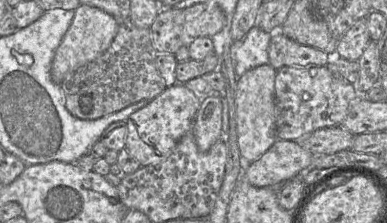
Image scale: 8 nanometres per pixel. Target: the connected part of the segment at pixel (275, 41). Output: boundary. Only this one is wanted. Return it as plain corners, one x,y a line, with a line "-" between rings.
277,30
271,33
268,47
269,64
276,70
283,66
324,66
334,55
312,46
303,45

